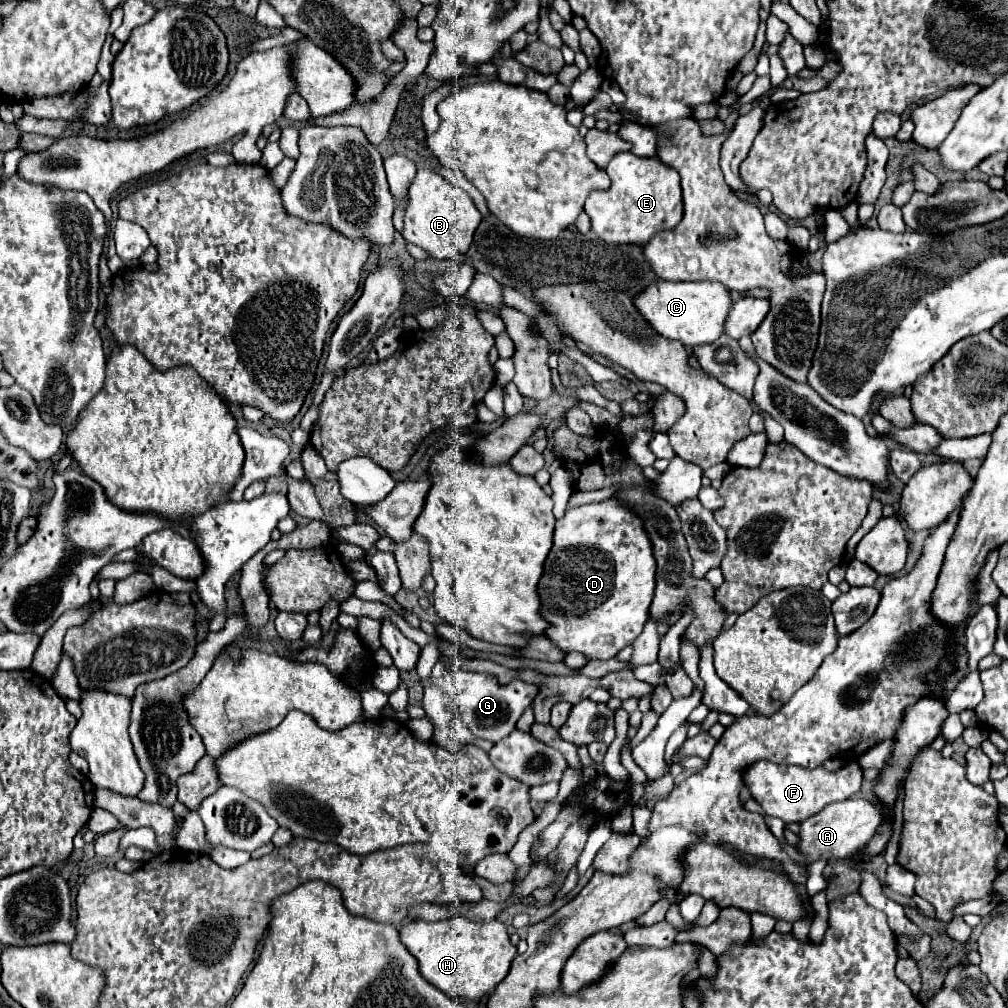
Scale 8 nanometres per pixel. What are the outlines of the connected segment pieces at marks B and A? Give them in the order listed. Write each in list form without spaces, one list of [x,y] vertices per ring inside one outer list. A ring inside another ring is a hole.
[[[417,170],[417,176],[409,186],[409,206],[405,210],[403,238],[407,242],[421,246],[439,260],[457,258],[469,250],[479,222],[481,214],[467,192],[449,184],[433,170]]]
[[[863,798],[831,802],[819,814],[801,822],[801,828],[797,834],[799,836],[797,850],[805,856],[805,864],[811,864],[811,860],[847,858],[853,852],[861,850],[875,836],[881,822],[883,822],[883,810],[875,802],[869,802]]]

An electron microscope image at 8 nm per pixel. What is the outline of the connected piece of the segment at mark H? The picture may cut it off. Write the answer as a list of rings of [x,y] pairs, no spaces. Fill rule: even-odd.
[[[461,916],[439,922],[411,920],[403,924],[401,940],[417,958],[423,978],[451,998],[483,998],[507,976],[511,960],[517,956],[517,948],[511,944],[507,928],[499,920],[471,922]]]

